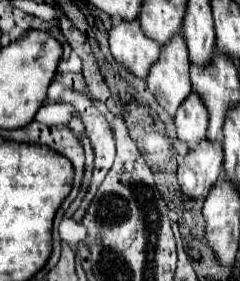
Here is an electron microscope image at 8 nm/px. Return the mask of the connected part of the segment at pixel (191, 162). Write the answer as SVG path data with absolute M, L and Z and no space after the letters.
M203 139L179 163L179 185L189 197L203 197L219 179L223 169L223 147Z

